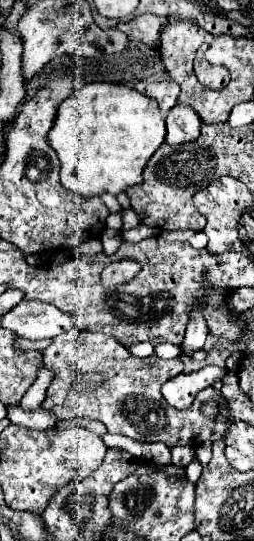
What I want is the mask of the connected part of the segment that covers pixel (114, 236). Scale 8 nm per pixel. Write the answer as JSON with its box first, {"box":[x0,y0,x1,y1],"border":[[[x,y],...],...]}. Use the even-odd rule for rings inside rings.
{"box":[101,229,121,255],"border":[[[105,229],[105,231],[101,233],[101,241],[103,241],[103,253],[105,253],[105,255],[113,255],[113,253],[119,249],[119,245],[121,245],[119,231],[115,231],[115,229]]]}

